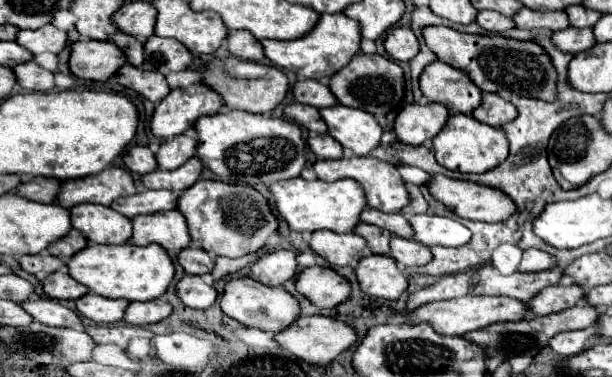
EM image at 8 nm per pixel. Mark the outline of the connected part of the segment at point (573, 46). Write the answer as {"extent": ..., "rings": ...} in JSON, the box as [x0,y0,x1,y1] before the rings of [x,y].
{"extent":[552,28,596,54],"rings":[[[564,28],[552,34],[552,42],[556,44],[556,48],[560,48],[560,52],[570,52],[570,54],[584,52],[592,48],[592,44],[596,44],[590,28]]]}

